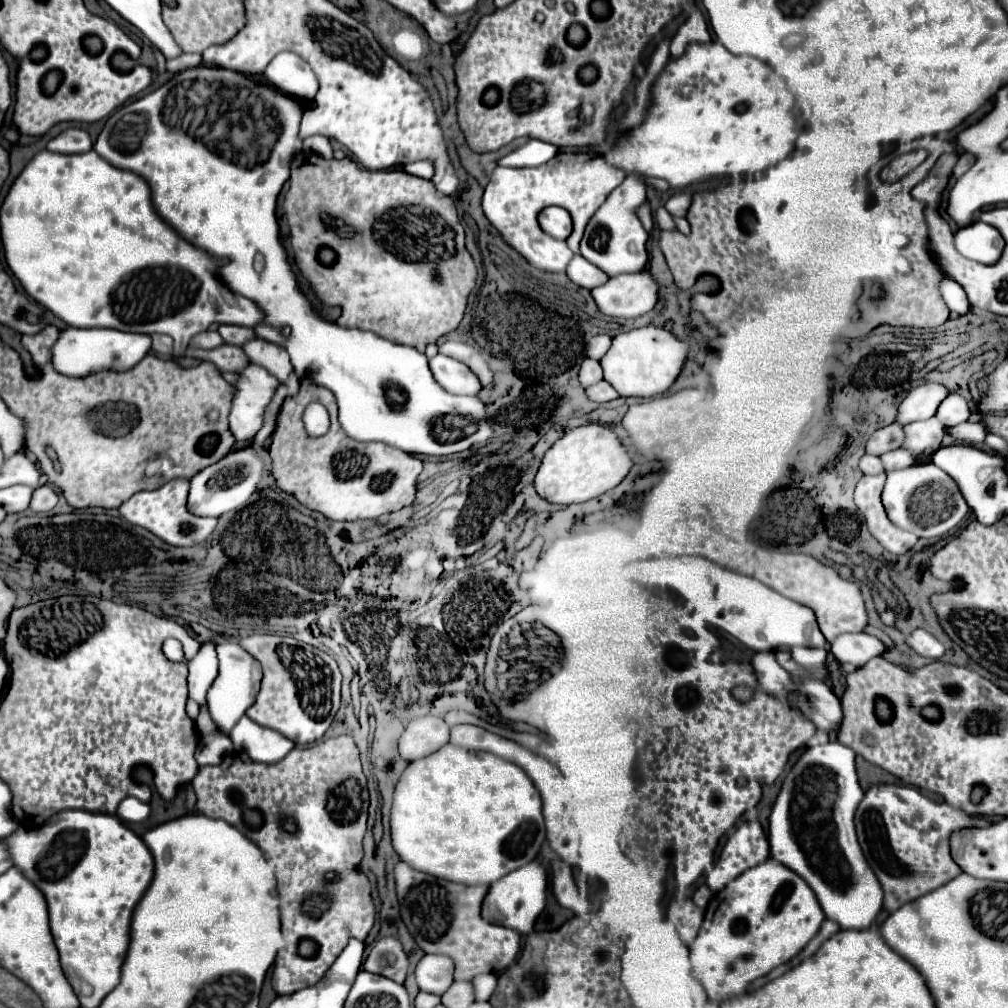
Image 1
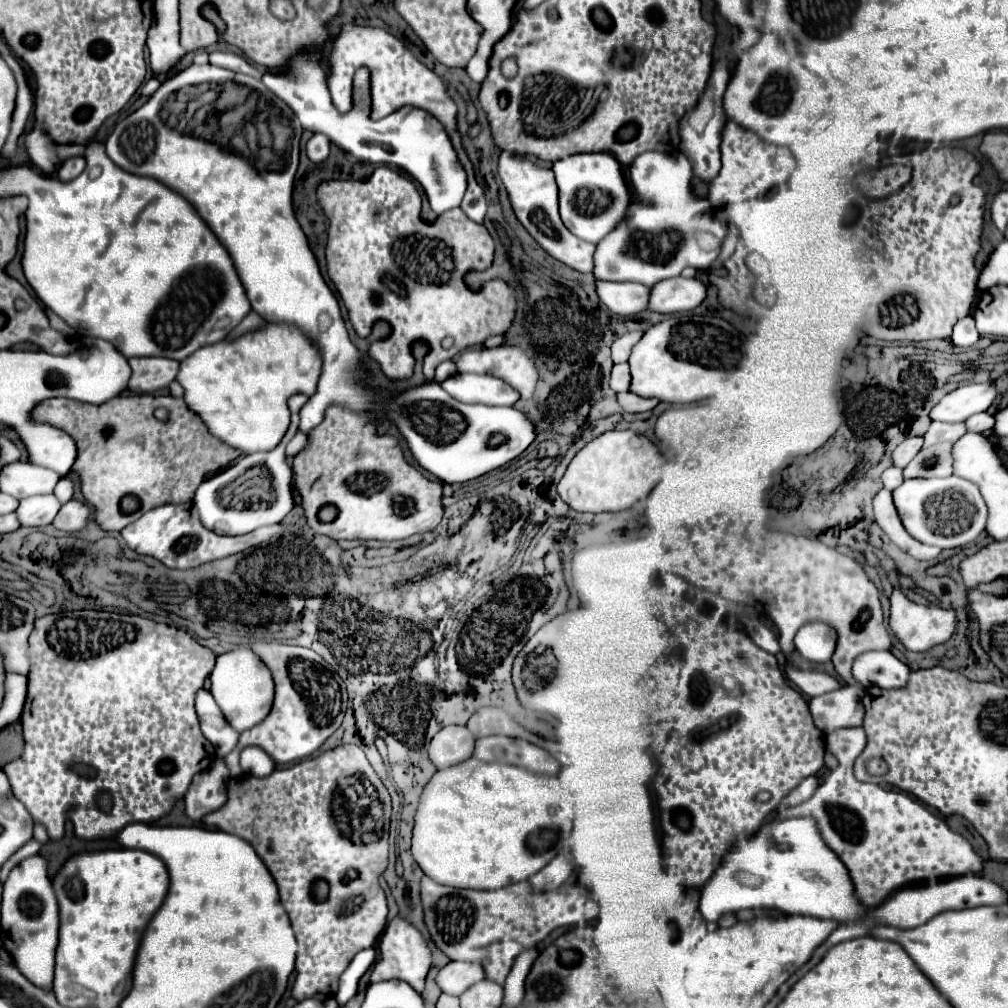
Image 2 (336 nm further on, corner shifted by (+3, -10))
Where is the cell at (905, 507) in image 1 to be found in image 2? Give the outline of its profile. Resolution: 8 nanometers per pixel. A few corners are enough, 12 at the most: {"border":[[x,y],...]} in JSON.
{"border":[[962,477],[906,479],[894,501],[908,533],[942,549],[986,531]]}

